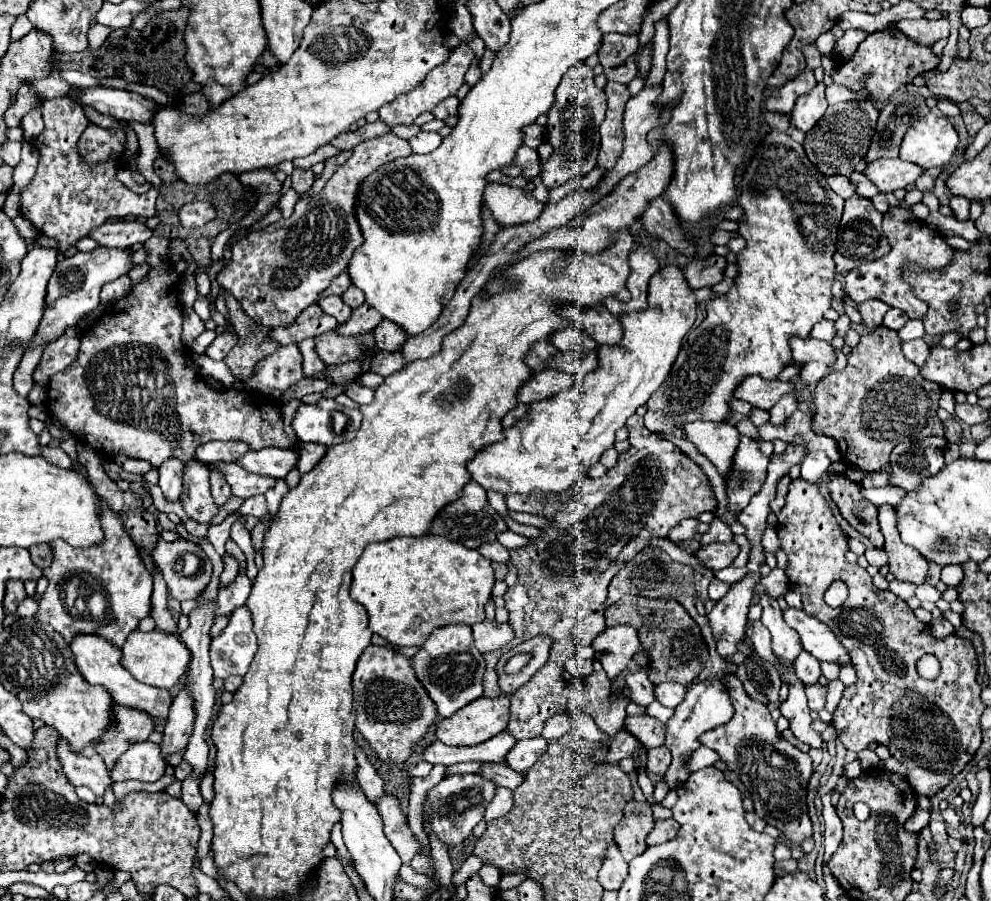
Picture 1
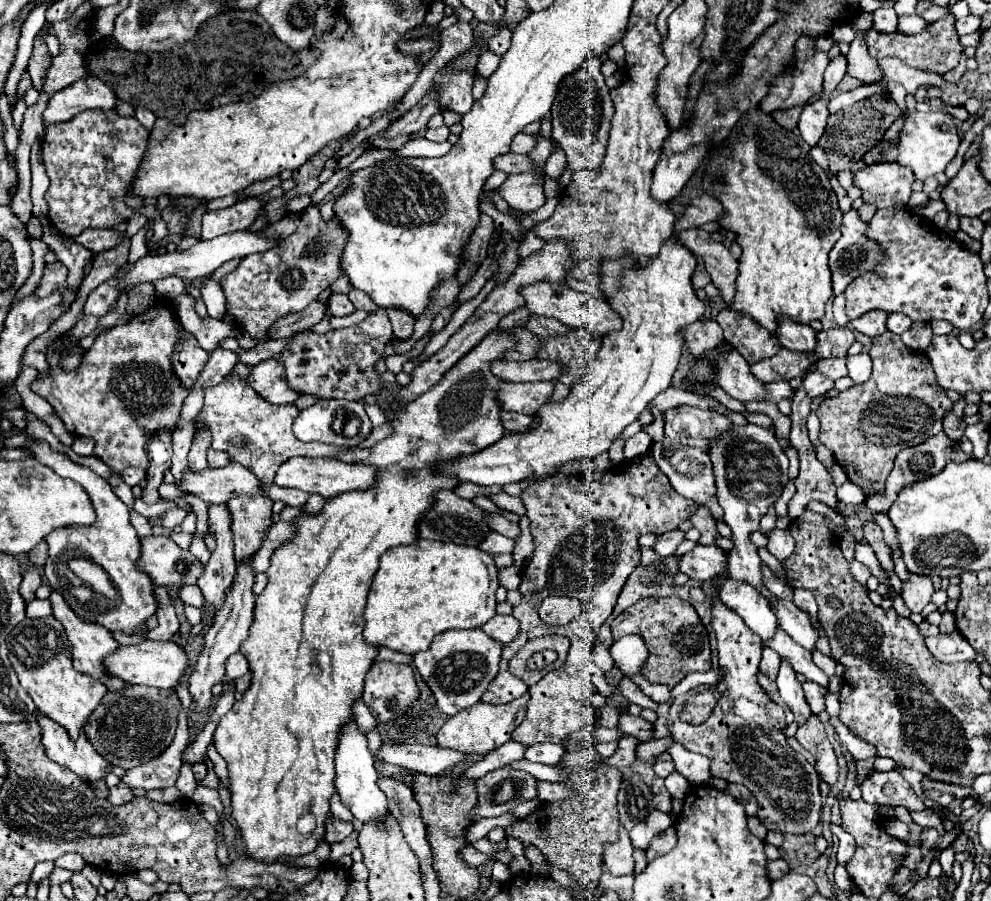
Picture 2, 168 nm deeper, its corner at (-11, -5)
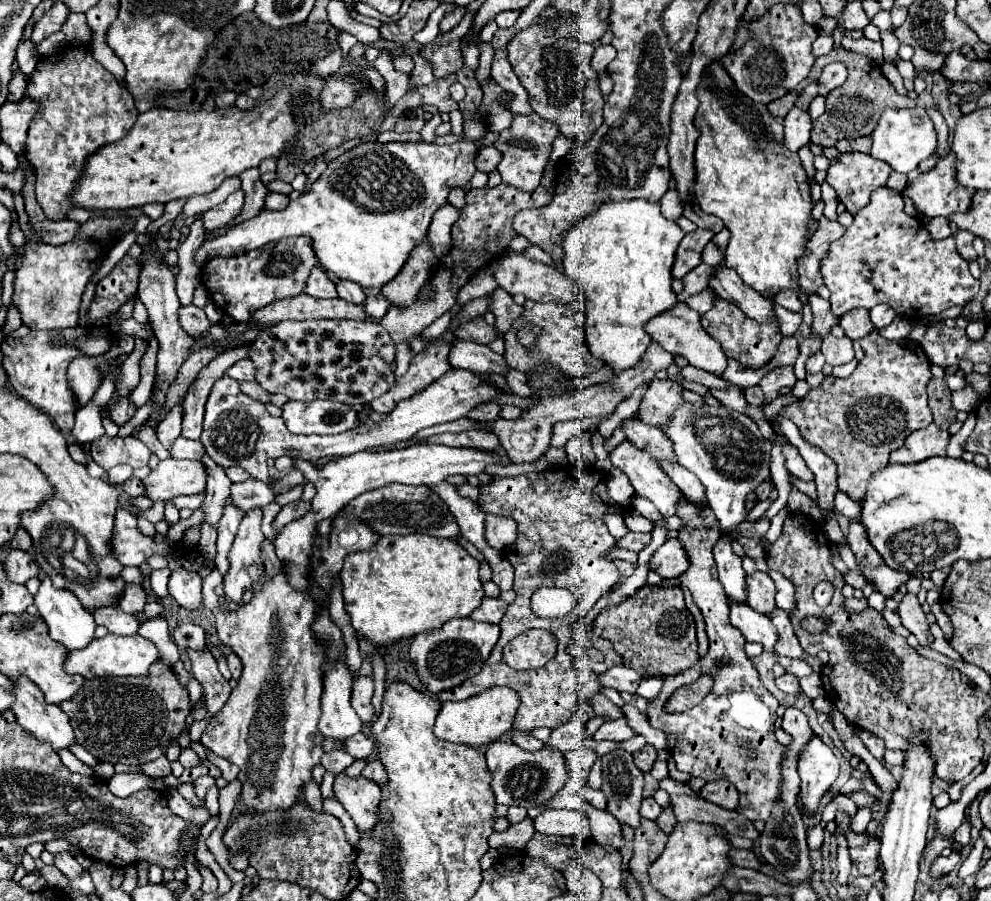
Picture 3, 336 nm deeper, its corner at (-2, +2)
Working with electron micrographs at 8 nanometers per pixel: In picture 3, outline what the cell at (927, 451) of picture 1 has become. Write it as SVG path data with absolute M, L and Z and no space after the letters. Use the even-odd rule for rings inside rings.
M931 423L929 427L911 433L905 439L905 445L891 453L889 463L919 463L935 455L947 455L947 443L949 433Z

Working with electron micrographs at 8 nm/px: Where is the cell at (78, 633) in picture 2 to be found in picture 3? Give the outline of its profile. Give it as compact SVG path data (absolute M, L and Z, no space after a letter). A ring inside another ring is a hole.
M45 577L41 581L41 587L35 595L35 605L39 607L39 613L41 617L47 621L49 625L49 635L53 637L53 641L61 643L65 649L69 651L75 651L75 649L83 649L87 647L95 637L95 621L93 621L93 615L81 605L79 599L75 599L75 595L71 591L65 591L65 589L55 589L51 585L51 579Z

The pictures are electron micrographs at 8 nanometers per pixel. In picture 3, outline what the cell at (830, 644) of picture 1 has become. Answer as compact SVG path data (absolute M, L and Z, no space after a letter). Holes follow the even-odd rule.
M757 571L753 575L747 577L747 589L749 589L749 597L747 597L747 605L753 607L759 613L771 613L771 609L777 609L775 605L775 595L777 595L777 587L773 583L773 579L769 577L769 573Z

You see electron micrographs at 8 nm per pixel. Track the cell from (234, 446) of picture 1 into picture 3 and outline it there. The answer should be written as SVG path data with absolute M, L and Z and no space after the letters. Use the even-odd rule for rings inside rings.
M179 437L171 449L169 449L171 457L175 459L201 459L207 451L203 449L203 443L201 441L191 441L191 439L185 439L185 437Z

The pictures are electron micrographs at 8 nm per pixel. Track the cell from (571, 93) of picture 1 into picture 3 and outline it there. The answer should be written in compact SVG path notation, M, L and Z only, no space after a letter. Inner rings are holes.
M539 25L521 31L507 45L509 63L513 65L521 85L527 89L533 111L539 117L553 121L559 127L559 135L571 143L589 141L595 129L603 123L605 99L599 91L597 73L591 67L593 51L591 43L567 43L565 39L555 39Z

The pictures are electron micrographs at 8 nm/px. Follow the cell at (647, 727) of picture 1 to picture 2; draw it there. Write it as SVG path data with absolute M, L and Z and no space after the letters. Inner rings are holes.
M622 712L618 718L618 728L624 734L634 736L638 740L652 740L652 724L640 716L632 716L628 712Z

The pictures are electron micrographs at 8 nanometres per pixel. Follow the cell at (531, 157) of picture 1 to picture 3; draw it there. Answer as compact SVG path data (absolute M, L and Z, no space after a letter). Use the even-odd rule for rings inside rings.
M483 147L483 149L479 149L479 155L475 159L475 167L477 167L477 171L491 173L497 169L499 161L501 161L501 155L495 147Z

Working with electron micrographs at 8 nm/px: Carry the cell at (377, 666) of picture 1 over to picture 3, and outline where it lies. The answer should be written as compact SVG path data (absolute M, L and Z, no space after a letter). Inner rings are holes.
M363 675L363 677L355 679L353 693L351 693L351 705L363 723L371 721L371 717L375 715L375 709L371 705L373 691L375 691L373 689L373 675Z

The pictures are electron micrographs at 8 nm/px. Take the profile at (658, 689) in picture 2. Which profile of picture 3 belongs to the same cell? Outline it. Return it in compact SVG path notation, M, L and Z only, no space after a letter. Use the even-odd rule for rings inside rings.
M619 665L619 667L611 667L607 669L607 673L603 673L599 677L601 687L613 687L617 691L627 691L627 693L635 693L639 683L641 683L641 675L635 673L635 669Z

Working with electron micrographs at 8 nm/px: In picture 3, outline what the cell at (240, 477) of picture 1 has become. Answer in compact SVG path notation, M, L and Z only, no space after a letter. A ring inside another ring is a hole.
M165 459L145 479L145 495L151 501L165 501L177 495L203 493L207 487L207 469L193 459Z

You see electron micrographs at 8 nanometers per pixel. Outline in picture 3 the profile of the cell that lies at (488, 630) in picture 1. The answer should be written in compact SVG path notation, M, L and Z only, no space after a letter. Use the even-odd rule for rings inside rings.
M485 597L485 599L483 599L483 603L481 603L481 607L479 607L479 609L475 609L475 611L471 613L471 619L497 625L497 623L503 619L505 611L507 611L507 603L505 603L503 599L499 599L499 597L497 597L497 599Z

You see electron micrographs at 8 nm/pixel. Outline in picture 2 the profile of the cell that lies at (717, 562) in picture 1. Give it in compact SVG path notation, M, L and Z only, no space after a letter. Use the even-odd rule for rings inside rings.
M698 544L694 550L680 558L678 570L692 580L712 580L724 570L726 560L726 552L722 552L718 546Z

